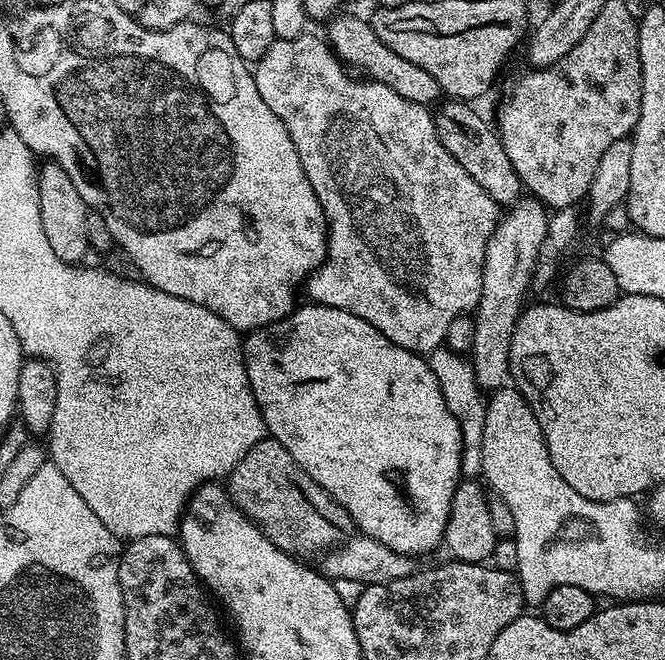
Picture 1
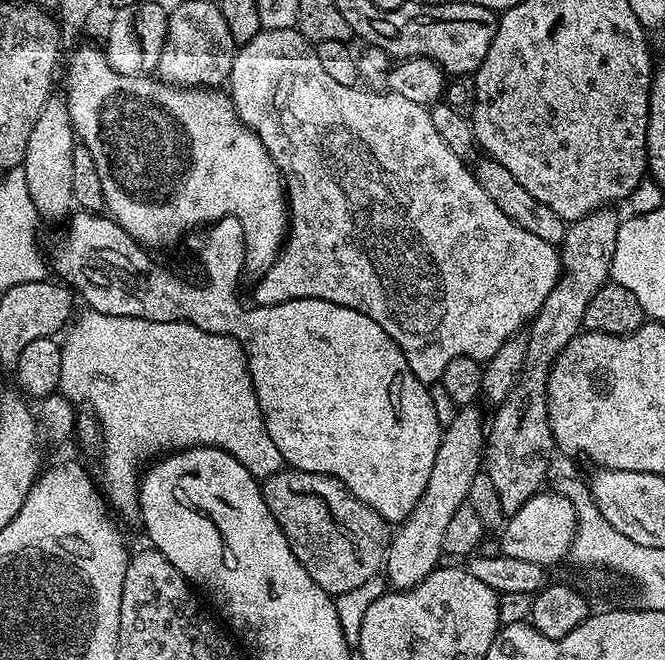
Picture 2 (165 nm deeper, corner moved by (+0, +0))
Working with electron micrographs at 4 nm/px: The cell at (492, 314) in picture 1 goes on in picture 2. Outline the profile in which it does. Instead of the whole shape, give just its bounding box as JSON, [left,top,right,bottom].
[386,406,486,589]

